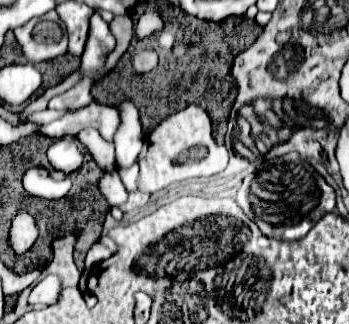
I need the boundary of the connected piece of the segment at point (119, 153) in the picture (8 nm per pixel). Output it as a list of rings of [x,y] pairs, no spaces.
[[[130,100],[120,102],[116,110],[120,112],[120,128],[116,130],[116,136],[114,136],[116,162],[120,166],[130,166],[136,162],[142,148],[140,116],[138,116],[138,108]]]

